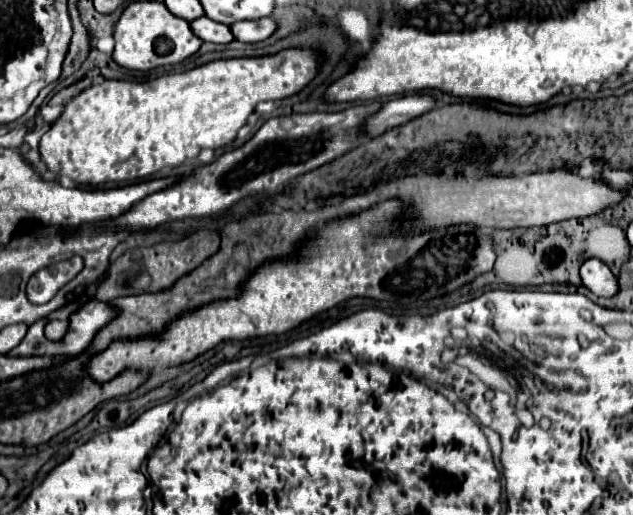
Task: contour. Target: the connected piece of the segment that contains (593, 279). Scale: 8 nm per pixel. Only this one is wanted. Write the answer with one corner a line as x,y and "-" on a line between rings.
597,258
585,260
581,266
581,280
599,298
613,298
613,294
617,294
617,278
609,266

